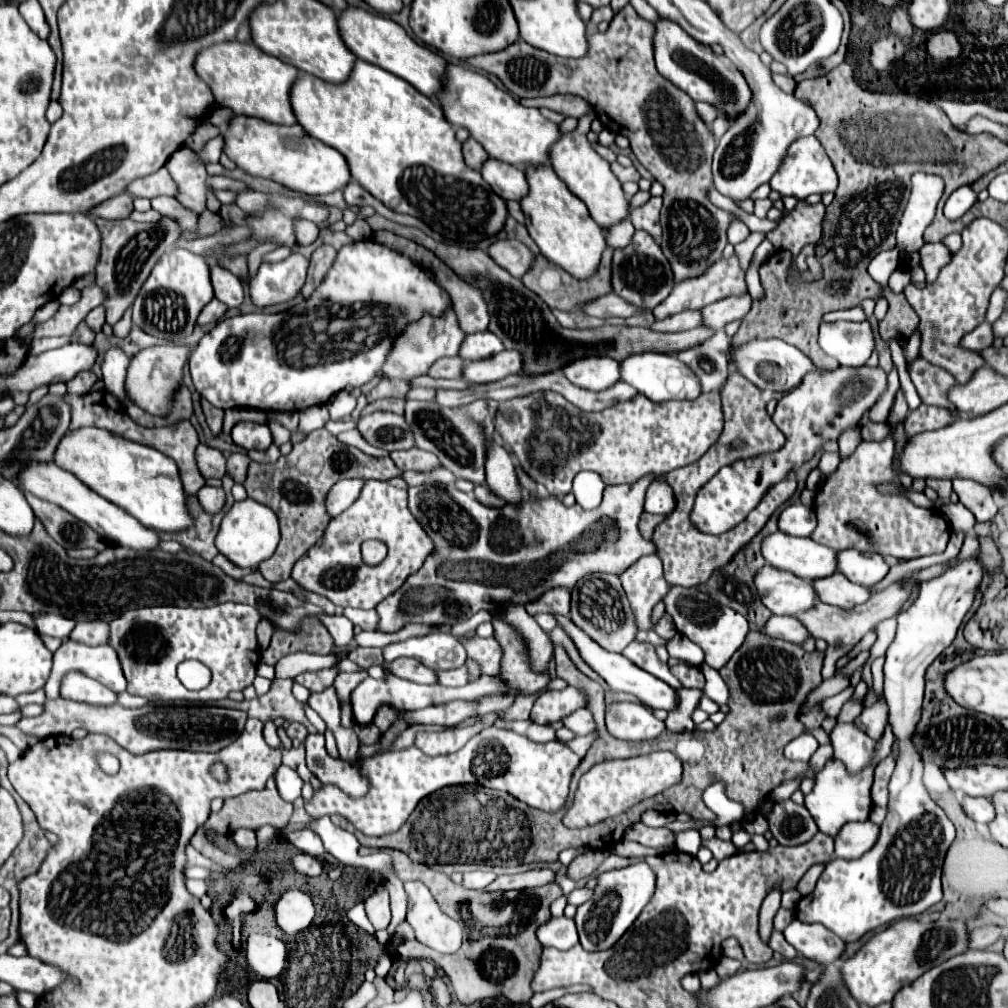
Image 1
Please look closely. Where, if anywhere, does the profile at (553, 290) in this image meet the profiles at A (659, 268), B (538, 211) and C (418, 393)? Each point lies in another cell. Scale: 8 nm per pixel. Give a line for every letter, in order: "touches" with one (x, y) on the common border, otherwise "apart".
A: touches (611, 271)
B: touches (568, 272)
C: apart

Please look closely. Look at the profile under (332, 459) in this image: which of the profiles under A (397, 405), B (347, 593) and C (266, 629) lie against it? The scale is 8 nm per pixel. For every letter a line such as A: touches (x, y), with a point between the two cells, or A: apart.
A: apart
B: touches (310, 548)
C: apart

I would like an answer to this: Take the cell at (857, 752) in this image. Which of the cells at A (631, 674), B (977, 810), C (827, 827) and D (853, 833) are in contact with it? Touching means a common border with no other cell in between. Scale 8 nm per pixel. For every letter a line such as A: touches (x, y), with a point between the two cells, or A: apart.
A: apart
B: apart
C: touches (861, 769)
D: apart

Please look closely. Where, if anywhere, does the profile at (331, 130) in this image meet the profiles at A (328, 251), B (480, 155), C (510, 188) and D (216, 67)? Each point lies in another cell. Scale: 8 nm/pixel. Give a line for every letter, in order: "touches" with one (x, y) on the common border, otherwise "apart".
A: apart
B: touches (465, 161)
C: touches (491, 187)
D: touches (290, 99)

